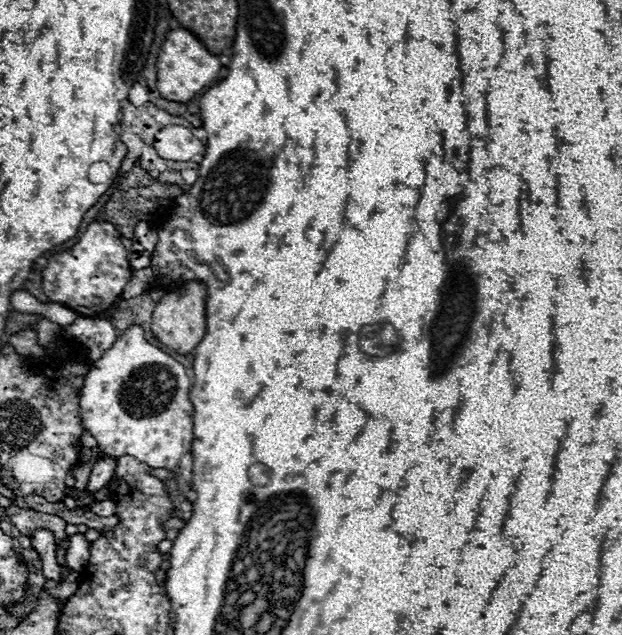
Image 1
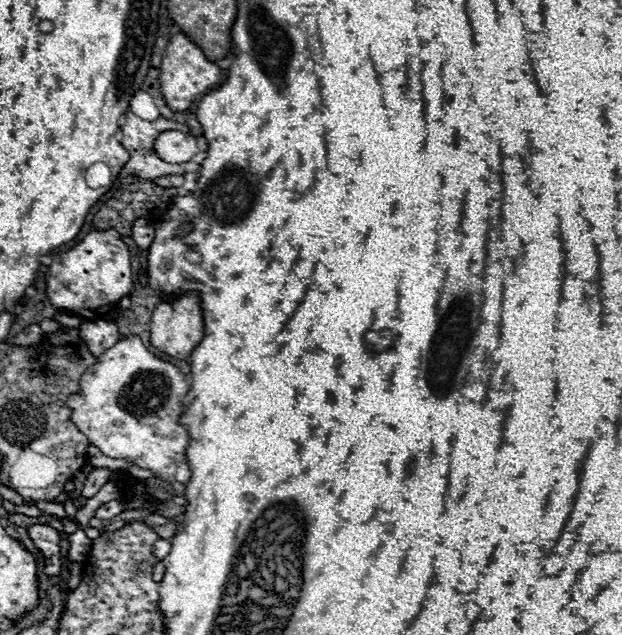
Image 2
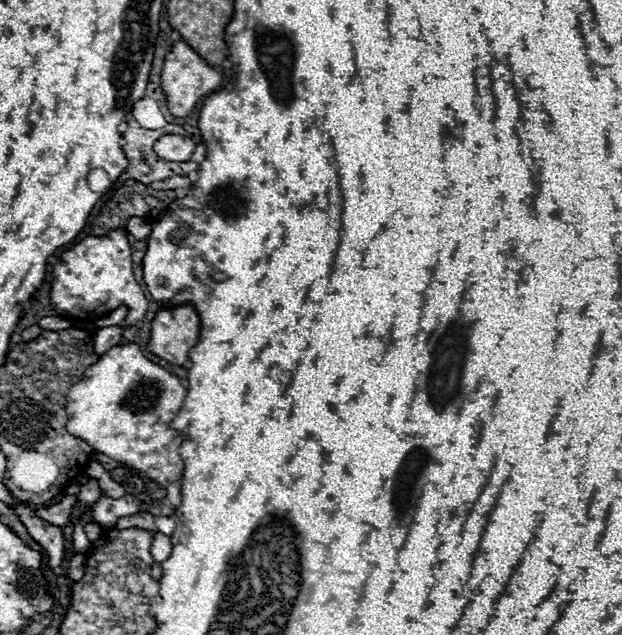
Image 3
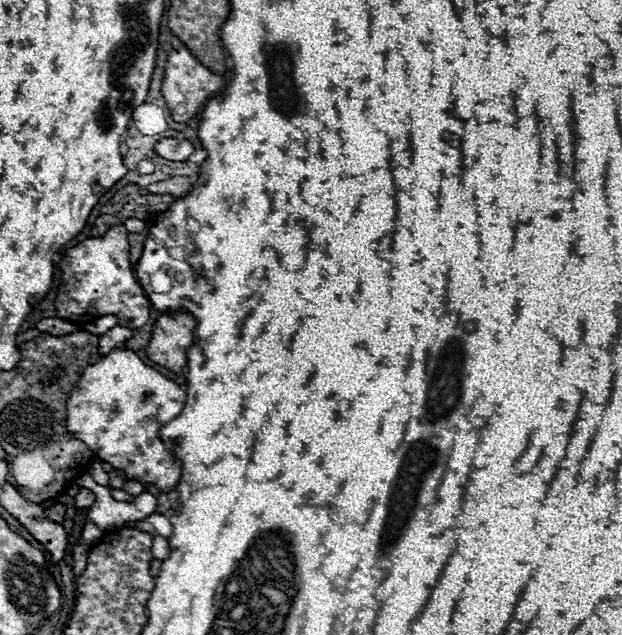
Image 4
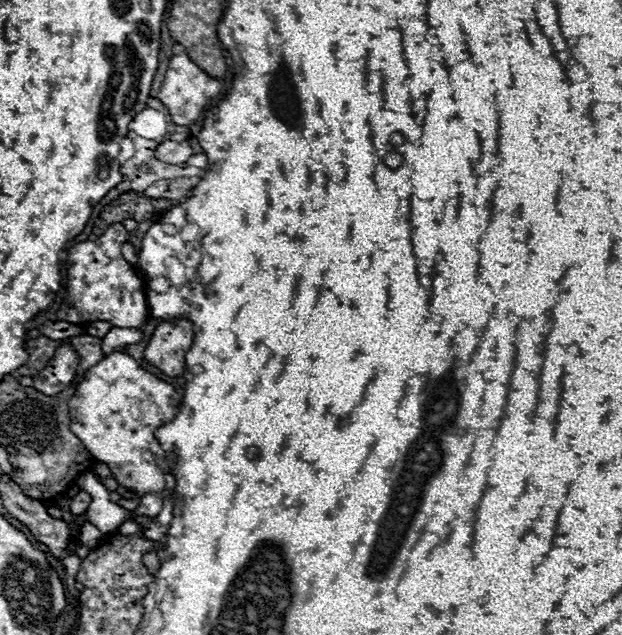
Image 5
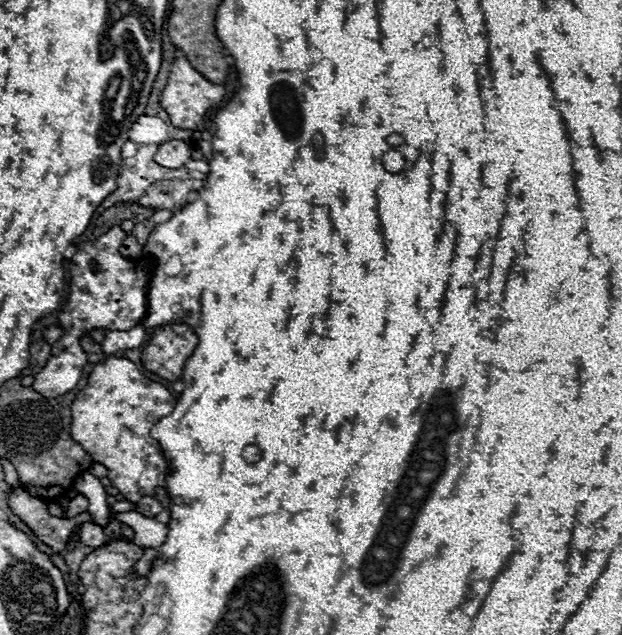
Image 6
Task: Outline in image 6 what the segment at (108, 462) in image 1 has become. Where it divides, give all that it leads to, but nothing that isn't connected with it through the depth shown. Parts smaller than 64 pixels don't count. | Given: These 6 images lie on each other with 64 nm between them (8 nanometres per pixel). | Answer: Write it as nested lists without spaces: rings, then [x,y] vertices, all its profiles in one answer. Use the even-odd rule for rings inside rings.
[[[78,494],[78,496],[76,496],[76,498],[72,498],[72,502],[68,504],[66,516],[68,516],[68,518],[74,518],[74,516],[78,516],[78,514],[86,512],[86,508],[88,508],[88,498],[86,498],[86,496],[82,496],[82,494]]]

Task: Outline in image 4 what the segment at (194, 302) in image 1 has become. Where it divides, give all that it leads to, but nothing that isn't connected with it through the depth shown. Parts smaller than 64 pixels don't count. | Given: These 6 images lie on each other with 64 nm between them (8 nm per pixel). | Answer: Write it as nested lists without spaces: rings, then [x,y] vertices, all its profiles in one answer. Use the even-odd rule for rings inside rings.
[[[188,312],[160,314],[154,322],[146,356],[156,364],[180,372],[186,366],[186,350],[194,342],[196,318]]]

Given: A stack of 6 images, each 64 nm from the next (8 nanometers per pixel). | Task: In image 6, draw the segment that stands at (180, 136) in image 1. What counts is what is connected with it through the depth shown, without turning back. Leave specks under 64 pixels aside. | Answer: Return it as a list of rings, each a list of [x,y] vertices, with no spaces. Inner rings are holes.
[[[170,140],[160,144],[154,160],[166,168],[180,168],[190,160],[190,146],[184,140]]]

